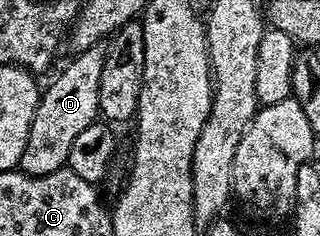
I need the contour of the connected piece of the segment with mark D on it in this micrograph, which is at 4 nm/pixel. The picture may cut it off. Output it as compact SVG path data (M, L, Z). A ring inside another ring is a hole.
M99 44L76 54L72 58L74 61L49 86L44 86L41 102L37 104L35 119L31 123L31 135L27 135L27 147L23 147L20 172L38 177L66 168L71 143L75 143L76 137L92 121L98 120L99 79L103 79L105 51L106 46Z

